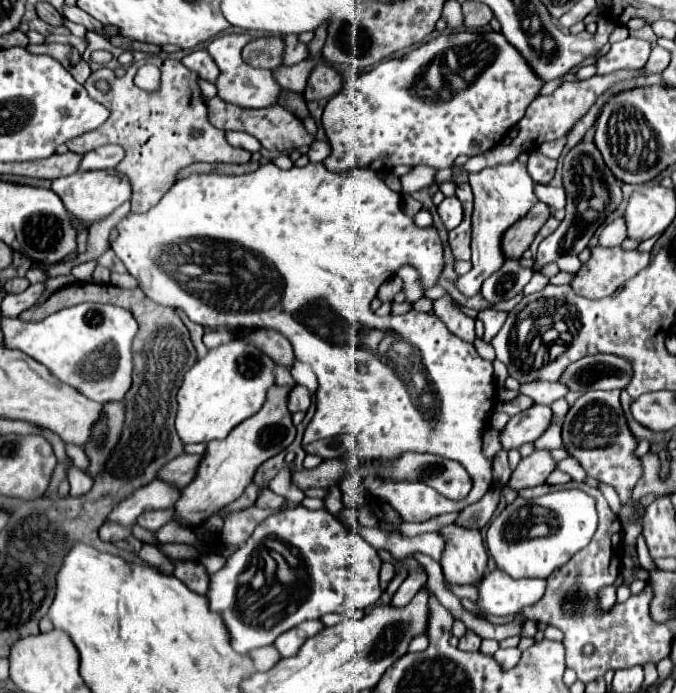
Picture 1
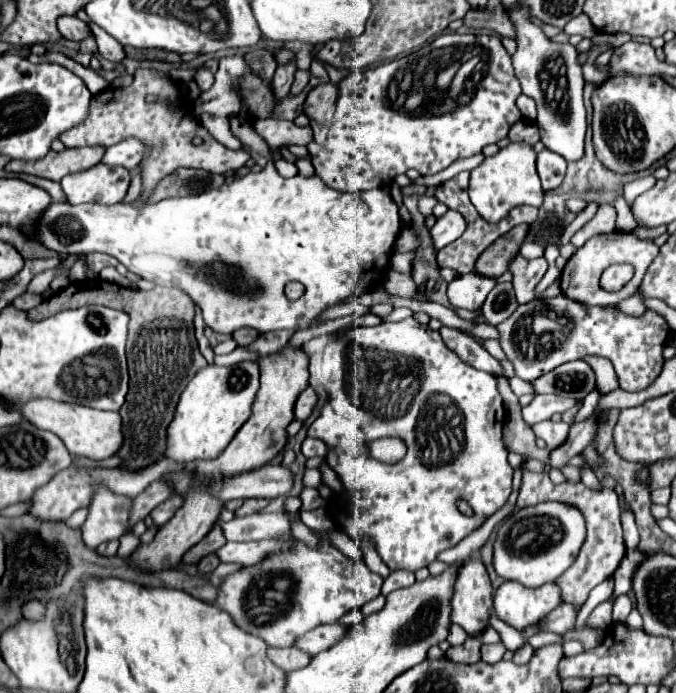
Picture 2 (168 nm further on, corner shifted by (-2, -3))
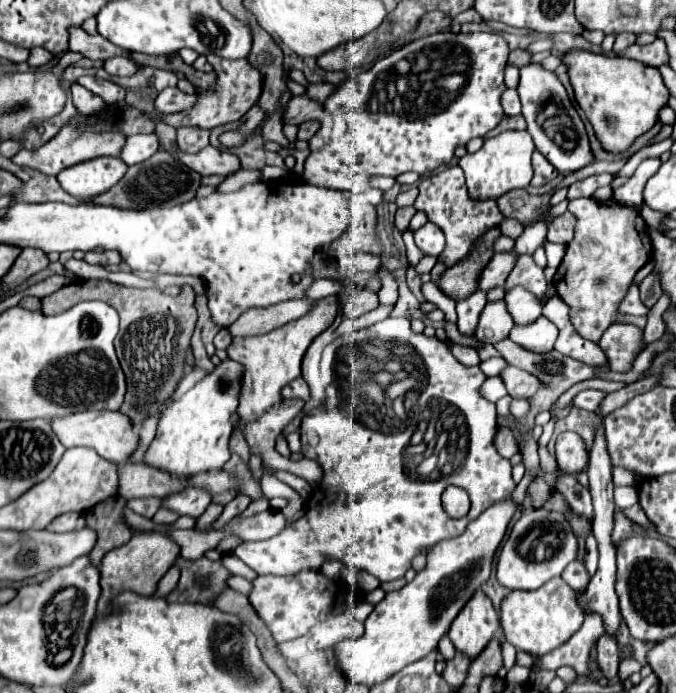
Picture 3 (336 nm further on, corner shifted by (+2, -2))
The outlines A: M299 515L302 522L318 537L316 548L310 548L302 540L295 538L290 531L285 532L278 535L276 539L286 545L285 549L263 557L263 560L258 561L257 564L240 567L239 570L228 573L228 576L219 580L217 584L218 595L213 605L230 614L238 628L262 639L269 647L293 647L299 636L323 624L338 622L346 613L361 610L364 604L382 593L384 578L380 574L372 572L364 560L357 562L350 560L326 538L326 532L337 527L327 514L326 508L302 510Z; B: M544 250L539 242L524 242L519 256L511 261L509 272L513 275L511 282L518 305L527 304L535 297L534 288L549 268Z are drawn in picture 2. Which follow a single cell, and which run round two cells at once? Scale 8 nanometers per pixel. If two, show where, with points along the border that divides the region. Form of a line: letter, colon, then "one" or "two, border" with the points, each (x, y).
A: one
B: two, border (519, 255), (526, 259), (543, 255)

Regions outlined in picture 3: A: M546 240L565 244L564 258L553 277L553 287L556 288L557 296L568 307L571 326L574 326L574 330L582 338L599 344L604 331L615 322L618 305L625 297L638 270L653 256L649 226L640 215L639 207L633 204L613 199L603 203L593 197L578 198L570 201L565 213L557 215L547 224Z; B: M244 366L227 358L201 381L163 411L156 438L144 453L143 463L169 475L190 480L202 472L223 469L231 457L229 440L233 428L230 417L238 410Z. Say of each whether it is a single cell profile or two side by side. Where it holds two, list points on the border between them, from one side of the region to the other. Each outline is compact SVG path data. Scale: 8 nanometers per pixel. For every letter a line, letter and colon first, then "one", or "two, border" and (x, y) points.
A: two, border (567, 209), (574, 217), (574, 233), (573, 237), (565, 244)
B: one

